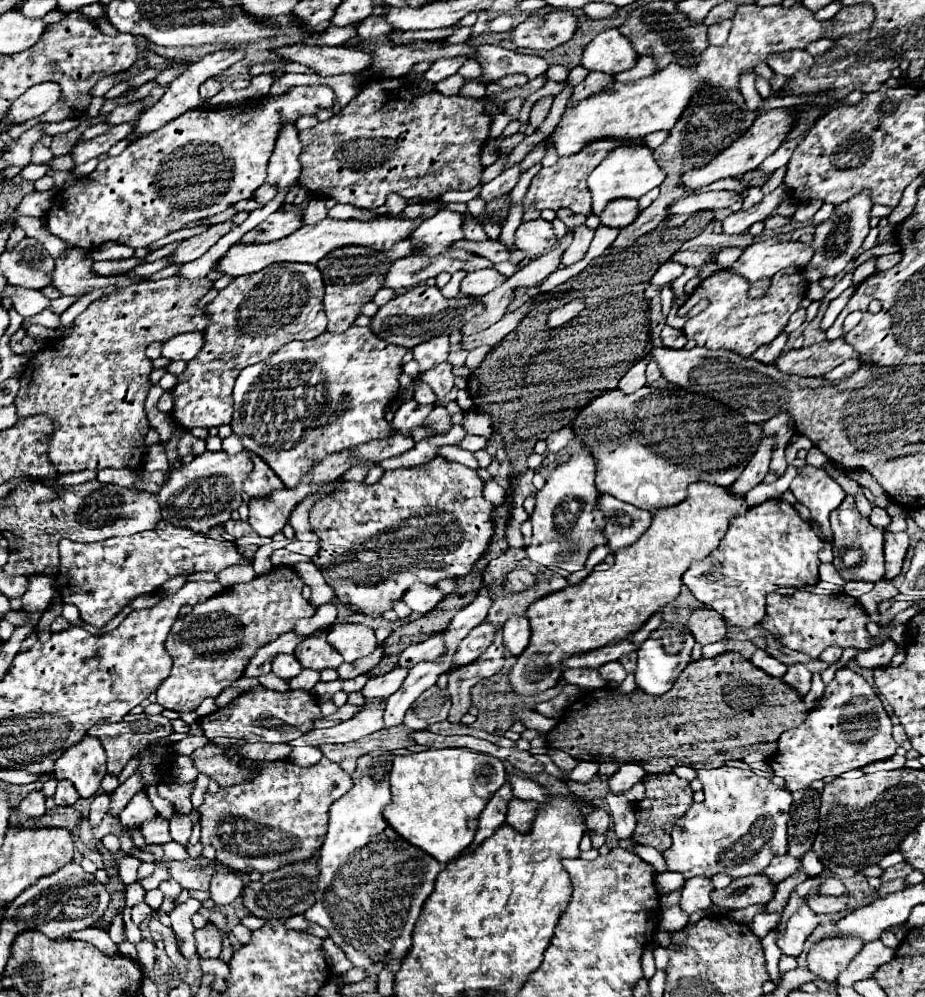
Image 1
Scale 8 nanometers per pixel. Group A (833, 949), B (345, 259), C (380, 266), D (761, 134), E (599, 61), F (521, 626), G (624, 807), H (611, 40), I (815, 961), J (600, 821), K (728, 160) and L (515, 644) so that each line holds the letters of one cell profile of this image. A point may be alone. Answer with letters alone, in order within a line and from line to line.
A I
B C
D K
E H
F L
G
J

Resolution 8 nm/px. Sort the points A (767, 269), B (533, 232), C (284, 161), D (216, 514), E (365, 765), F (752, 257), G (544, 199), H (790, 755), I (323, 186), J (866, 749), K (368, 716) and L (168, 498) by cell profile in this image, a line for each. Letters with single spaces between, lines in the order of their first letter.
A F
B
C
D L
E
G
H J
I
K

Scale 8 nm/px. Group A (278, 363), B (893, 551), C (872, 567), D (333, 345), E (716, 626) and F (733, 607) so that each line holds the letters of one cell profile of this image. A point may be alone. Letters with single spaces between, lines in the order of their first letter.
A D
B
C
E
F

